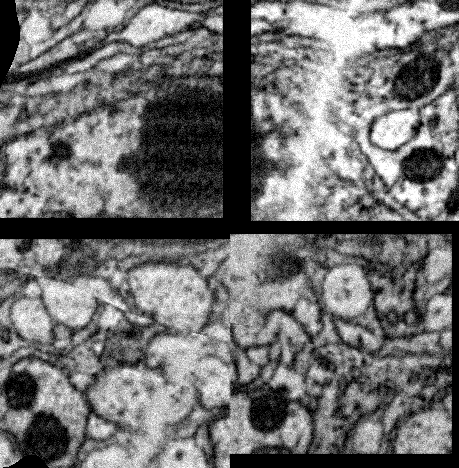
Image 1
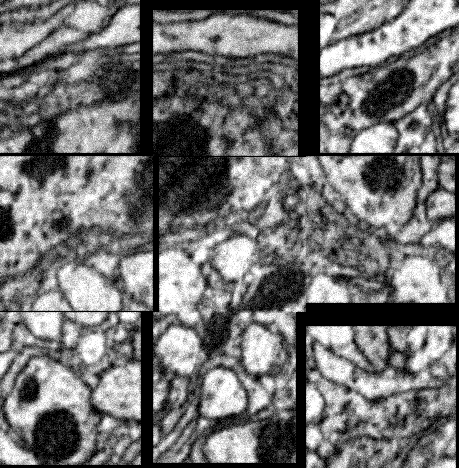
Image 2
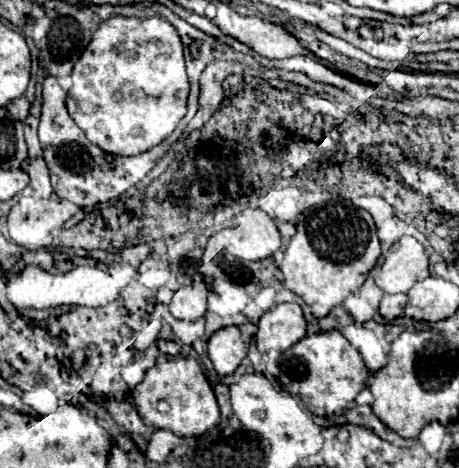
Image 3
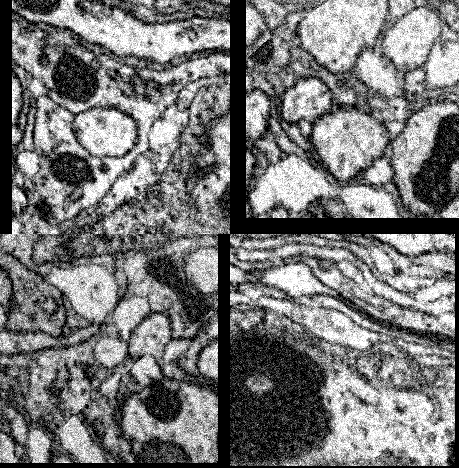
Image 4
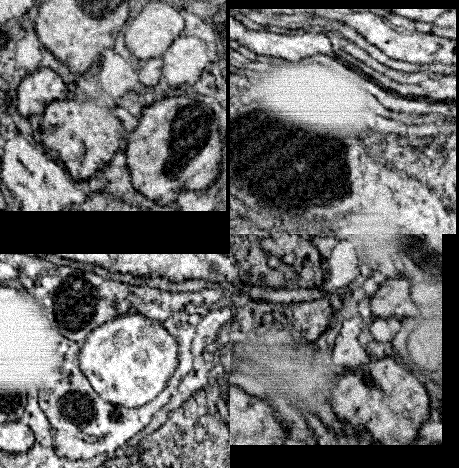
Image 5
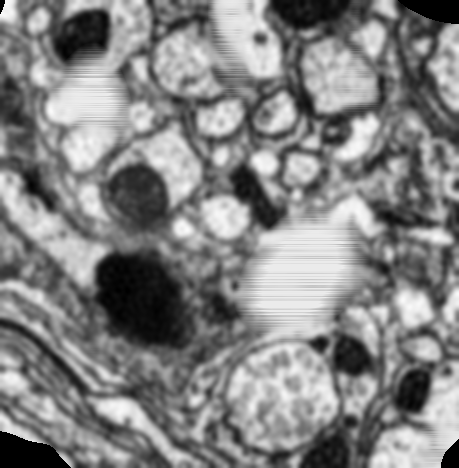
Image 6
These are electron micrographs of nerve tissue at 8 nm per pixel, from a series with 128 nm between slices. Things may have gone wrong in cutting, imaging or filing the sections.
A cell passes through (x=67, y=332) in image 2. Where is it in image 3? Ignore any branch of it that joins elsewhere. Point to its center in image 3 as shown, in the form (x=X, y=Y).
(x=392, y=306)

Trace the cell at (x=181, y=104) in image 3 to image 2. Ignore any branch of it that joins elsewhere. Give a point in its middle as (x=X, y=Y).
(x=377, y=140)

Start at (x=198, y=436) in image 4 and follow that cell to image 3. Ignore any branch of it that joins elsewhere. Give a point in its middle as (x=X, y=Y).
(x=194, y=406)

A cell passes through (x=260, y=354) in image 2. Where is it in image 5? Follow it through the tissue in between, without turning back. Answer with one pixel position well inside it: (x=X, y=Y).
(x=392, y=300)

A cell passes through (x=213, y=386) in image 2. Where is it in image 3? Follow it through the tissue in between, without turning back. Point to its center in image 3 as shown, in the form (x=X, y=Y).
(x=229, y=348)

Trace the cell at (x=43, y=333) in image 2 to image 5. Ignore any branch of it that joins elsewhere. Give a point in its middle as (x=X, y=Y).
(x=183, y=64)

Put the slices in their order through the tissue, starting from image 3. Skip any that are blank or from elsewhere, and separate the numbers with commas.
3, 6, 5, 4, 1, 2

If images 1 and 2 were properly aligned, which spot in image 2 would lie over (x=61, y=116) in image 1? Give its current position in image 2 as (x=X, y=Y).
(x=41, y=115)

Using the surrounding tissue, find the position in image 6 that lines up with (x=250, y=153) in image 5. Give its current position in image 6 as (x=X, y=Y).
(x=182, y=314)

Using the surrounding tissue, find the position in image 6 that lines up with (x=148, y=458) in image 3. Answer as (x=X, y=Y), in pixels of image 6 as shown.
(x=382, y=36)

